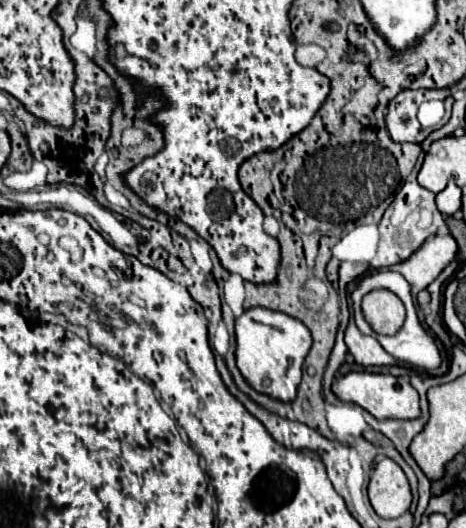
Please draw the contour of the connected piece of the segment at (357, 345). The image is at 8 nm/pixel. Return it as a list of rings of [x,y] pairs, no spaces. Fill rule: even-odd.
[[[354,320],[350,322],[344,340],[346,340],[346,346],[348,346],[350,354],[354,356],[354,360],[362,366],[392,366],[392,364],[398,364],[398,360],[394,356],[390,356],[374,336],[362,334],[356,328]]]

